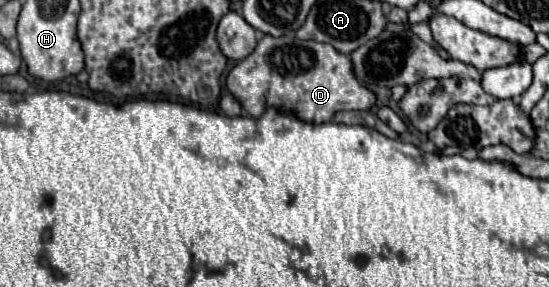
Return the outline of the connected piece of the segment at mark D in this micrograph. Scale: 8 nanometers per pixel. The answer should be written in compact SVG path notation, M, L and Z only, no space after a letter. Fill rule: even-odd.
M264 36L256 50L246 56L242 62L238 62L228 78L226 78L226 86L228 90L240 100L242 108L252 116L252 118L260 118L266 112L266 106L276 106L280 110L286 112L294 112L298 118L306 120L306 122L330 122L332 116L338 110L370 110L376 104L376 94L372 90L368 90L366 86L362 86L358 82L358 78L354 78L354 68L350 62L350 56L346 54L338 54L338 50L334 50L330 44L320 44L314 40L300 40L294 36Z

